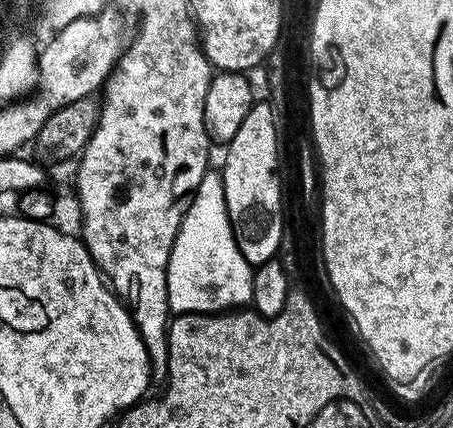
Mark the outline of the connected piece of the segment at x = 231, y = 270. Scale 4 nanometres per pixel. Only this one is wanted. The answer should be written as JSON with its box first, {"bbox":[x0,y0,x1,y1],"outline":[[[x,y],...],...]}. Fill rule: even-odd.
{"bbox":[165,171,253,314],"outline":[[[206,171],[171,247],[165,272],[170,314],[223,313],[248,306],[253,299],[253,270],[233,234],[220,172]]]}

